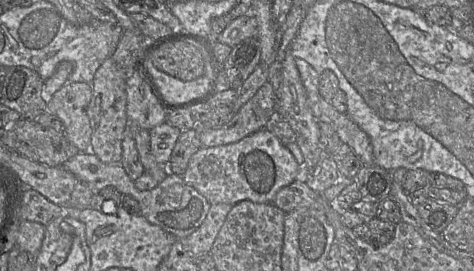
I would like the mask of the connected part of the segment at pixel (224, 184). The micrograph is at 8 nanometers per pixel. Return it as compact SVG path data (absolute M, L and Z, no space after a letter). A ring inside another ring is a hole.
M265 128L238 142L214 147L201 147L194 153L181 176L210 204L235 205L249 200L272 203L277 192L300 176L300 166L279 139Z

